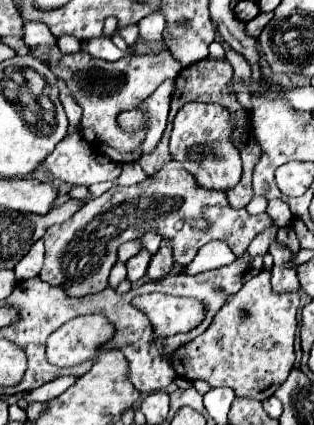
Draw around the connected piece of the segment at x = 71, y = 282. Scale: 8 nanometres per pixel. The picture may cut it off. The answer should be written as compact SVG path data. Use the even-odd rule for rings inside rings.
M171 162L159 174L135 186L109 188L99 198L87 202L65 224L51 226L43 236L45 264L41 278L51 286L63 288L71 298L97 294L109 286L109 272L117 262L117 248L123 242L139 238L139 232L153 230L169 238L173 242L175 262L189 264L199 248L211 240L225 240L239 258L251 240L269 226L269 214L251 216L245 210L231 208L223 192L201 188L185 168Z

